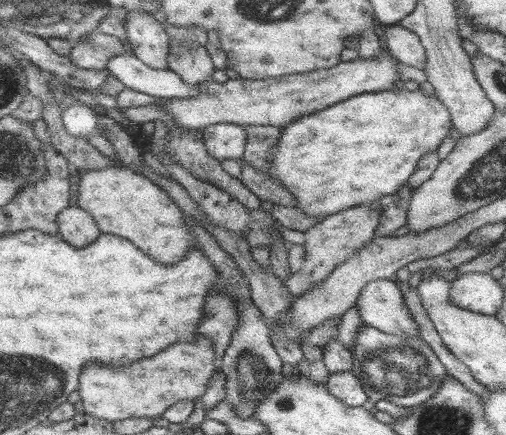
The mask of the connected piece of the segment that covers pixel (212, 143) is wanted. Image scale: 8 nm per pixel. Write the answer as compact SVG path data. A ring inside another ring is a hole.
M214 123L201 131L207 153L219 161L224 159L239 160L247 143L246 131L239 124Z

